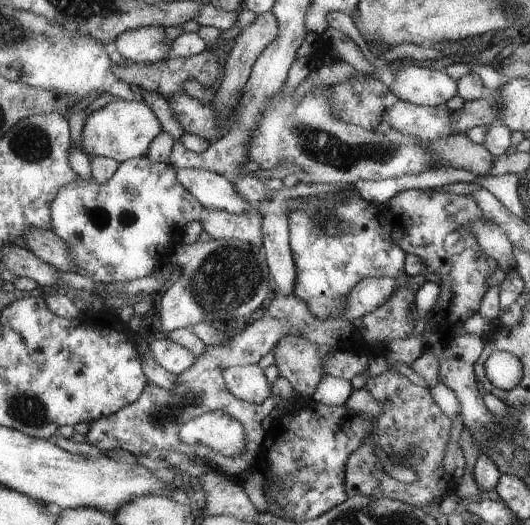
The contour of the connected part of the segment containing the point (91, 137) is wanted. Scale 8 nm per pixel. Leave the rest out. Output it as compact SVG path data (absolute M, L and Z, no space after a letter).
M115 99L85 120L82 134L83 151L94 157L111 158L121 164L146 156L151 142L162 132L162 125L146 101Z

